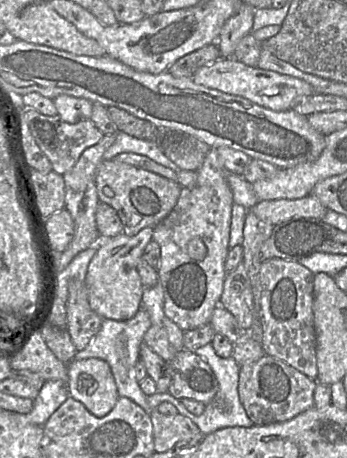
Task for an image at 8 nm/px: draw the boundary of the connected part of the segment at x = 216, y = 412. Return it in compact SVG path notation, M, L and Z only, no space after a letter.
M211 343L198 348L194 353L209 364L217 378L219 390L215 401L205 405L205 410L200 416L196 416L186 410L181 403L181 399L175 399L169 393L156 392L155 394L148 396L147 401L149 405L156 409L156 407L162 402L172 404L177 408L178 414L189 418L199 428L203 435L208 435L226 427L252 427L254 424L247 416L246 411L240 402L238 394L240 365L237 364L232 356L228 358L219 357Z

